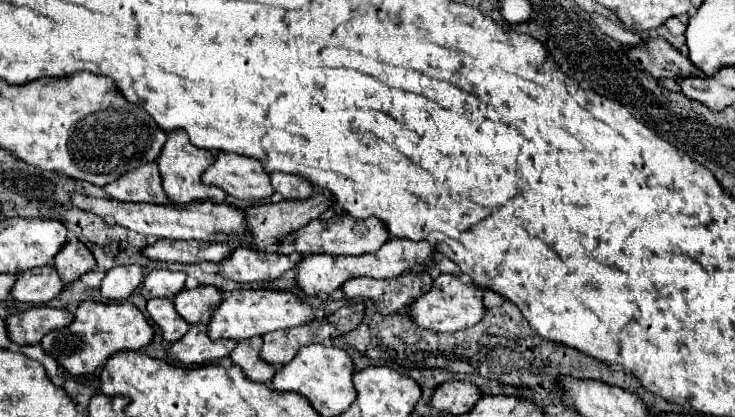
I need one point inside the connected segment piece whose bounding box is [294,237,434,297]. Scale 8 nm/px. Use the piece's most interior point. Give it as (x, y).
(317, 275)

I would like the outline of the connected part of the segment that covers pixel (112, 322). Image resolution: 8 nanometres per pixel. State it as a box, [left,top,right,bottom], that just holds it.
[40,301,154,375]

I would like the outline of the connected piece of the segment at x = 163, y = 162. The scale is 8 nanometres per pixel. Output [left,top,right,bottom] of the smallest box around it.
[158,131,226,203]

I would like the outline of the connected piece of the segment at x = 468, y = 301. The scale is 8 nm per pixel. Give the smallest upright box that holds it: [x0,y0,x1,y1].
[408,275,484,331]

